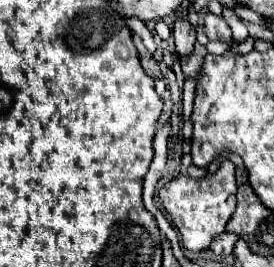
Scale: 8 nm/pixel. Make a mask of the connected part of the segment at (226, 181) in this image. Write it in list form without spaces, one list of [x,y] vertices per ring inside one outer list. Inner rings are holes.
[[[222,161],[216,173],[206,175],[204,179],[192,179],[188,175],[176,175],[158,191],[160,205],[168,211],[176,231],[180,233],[182,245],[190,251],[208,249],[210,241],[226,229],[228,219],[236,209],[236,177],[234,177],[234,163]]]

